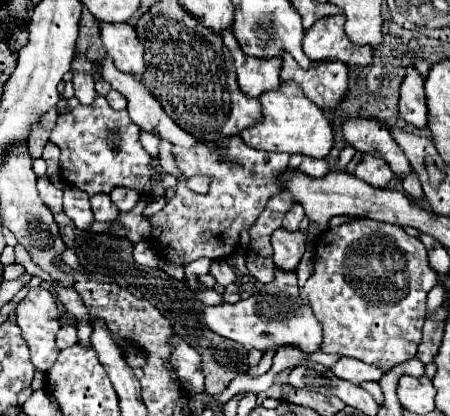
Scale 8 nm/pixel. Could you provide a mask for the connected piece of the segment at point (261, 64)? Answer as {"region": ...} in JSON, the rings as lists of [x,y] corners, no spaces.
{"region":[[[227,29],[223,31],[223,43],[233,55],[235,69],[237,69],[237,83],[243,93],[251,97],[259,97],[263,91],[279,87],[279,71],[281,71],[281,59],[257,59],[241,51],[237,39]]]}

